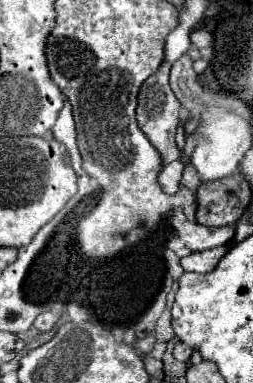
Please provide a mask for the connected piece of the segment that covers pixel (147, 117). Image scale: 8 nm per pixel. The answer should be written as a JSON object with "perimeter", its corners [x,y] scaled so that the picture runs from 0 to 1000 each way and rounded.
{"perimeter":[[[640,162],[617,193],[601,193],[553,230],[545,251],[545,282],[538,282],[538,313],[553,339],[577,350],[577,360],[601,371],[601,381],[625,392],[648,428],[672,428],[711,413],[711,397],[696,386],[696,334],[711,324],[711,266],[688,251],[672,219],[664,219],[664,188],[672,162]]]}

